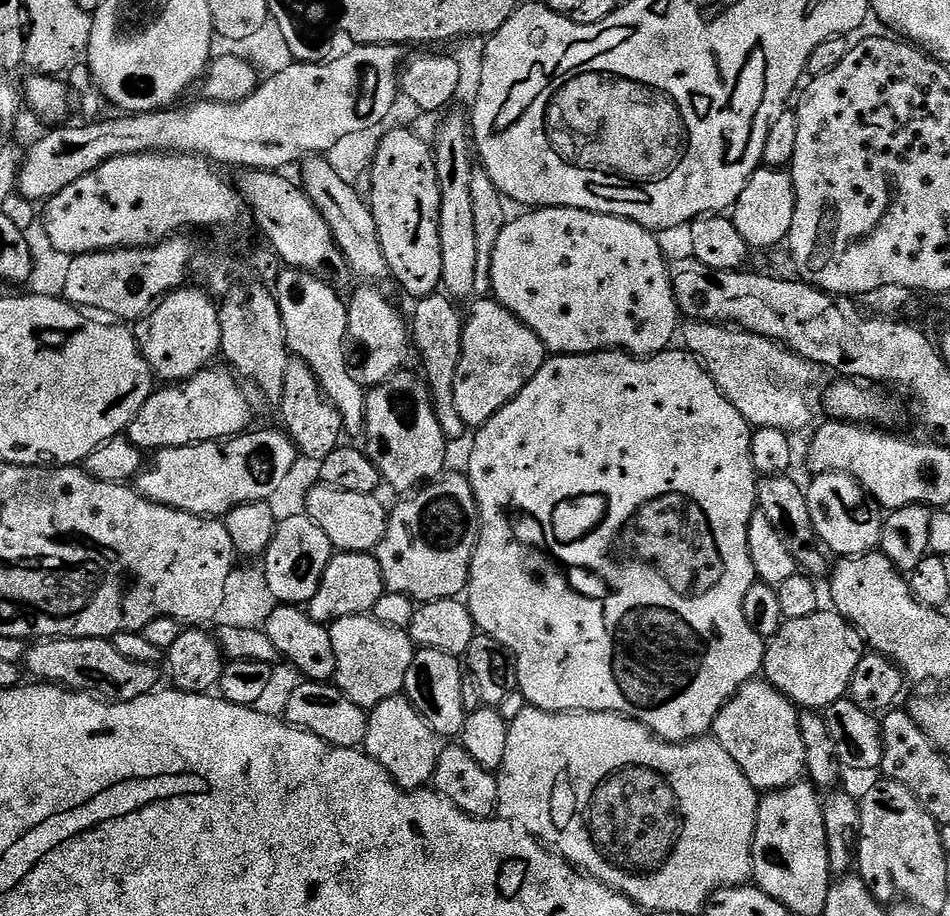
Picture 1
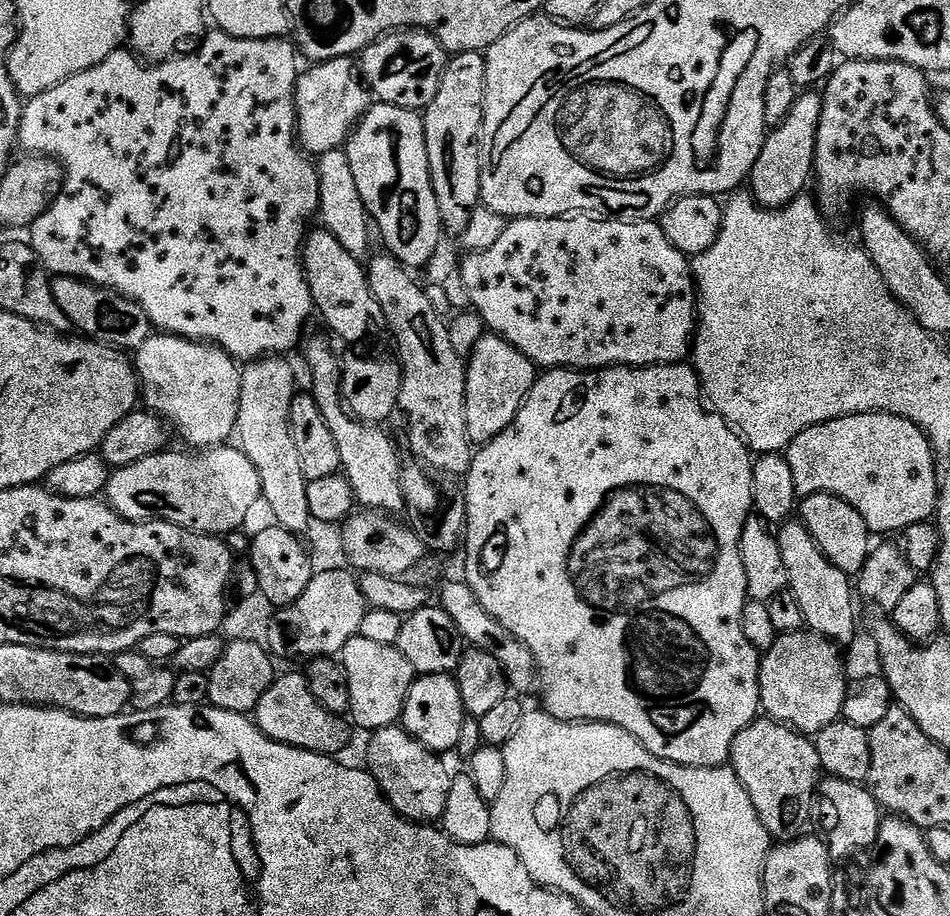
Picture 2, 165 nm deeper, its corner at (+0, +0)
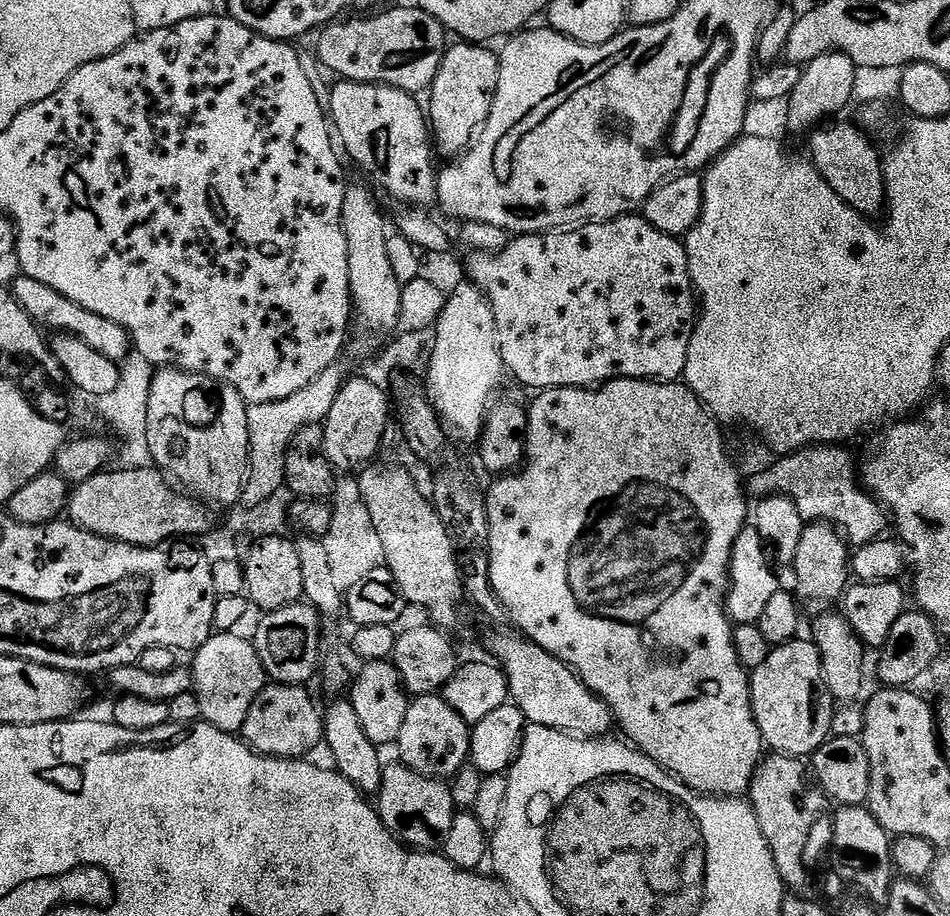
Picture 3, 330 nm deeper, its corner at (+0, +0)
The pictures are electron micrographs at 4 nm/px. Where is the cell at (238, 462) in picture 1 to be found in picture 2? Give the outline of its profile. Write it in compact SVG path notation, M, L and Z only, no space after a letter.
M221 446L218 448L210 448L207 450L197 451L196 456L183 456L180 452L171 452L165 450L162 452L155 452L153 456L142 458L138 462L134 462L125 468L115 469L109 475L108 487L106 489L107 503L116 511L119 516L127 520L134 520L137 522L147 522L149 520L167 520L170 524L177 524L179 528L188 528L191 532L202 532L205 534L224 534L220 532L232 532L248 515L252 512L252 507L255 506L256 500L261 499L262 493L260 490L260 479L258 478L258 470L254 470L254 462L250 462L250 458L246 458L246 454L241 452L236 446Z

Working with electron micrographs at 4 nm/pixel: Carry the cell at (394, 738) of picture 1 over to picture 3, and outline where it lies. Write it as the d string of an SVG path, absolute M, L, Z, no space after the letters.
M403 762L395 763L387 765L382 774L378 793L380 821L401 844L413 850L434 852L443 849L458 811L449 785L443 780L431 780L429 776L410 770Z

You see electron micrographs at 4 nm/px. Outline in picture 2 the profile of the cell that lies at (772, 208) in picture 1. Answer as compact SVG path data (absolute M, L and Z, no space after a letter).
M816 90L797 95L790 114L765 135L758 162L754 162L750 177L751 195L761 208L785 208L791 200L807 189L804 187L813 179L816 167L816 135L818 122L822 118L823 101L823 95Z

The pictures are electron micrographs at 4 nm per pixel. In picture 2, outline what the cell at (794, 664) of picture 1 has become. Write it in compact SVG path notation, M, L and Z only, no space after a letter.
M811 630L777 635L760 662L760 707L771 719L812 738L841 719L849 683L845 657L832 640Z

